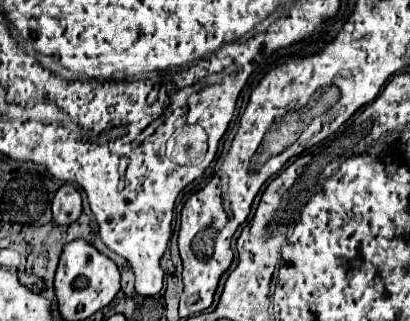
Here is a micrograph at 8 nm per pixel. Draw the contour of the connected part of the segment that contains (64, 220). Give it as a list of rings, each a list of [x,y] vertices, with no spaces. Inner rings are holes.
[[[64,184],[56,190],[52,198],[52,216],[58,226],[68,226],[76,222],[82,214],[82,196],[72,184]]]

